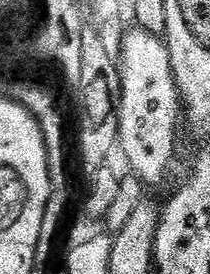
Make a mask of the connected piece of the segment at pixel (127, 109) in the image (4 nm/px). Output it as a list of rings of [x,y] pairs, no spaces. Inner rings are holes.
[[[137,27],[127,28],[123,39],[123,53],[120,60],[121,97],[118,98],[116,116],[118,119],[117,148],[130,164],[129,172],[138,177],[146,187],[158,185],[170,173],[174,165],[174,152],[178,149],[178,120],[183,120],[184,106],[178,93],[178,84],[172,71],[172,59],[165,40],[157,33]]]

